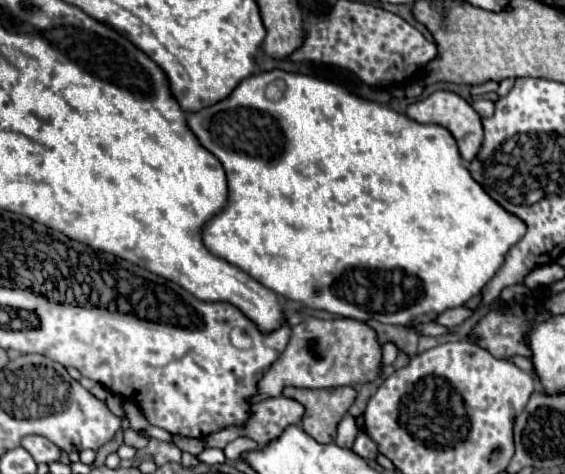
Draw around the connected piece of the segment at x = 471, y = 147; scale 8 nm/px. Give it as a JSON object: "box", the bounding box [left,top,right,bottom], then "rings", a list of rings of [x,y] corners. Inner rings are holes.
{"box":[407,90,483,162],"rings":[[[437,90],[433,92],[431,96],[427,96],[425,100],[419,100],[419,102],[413,102],[407,106],[407,116],[425,124],[425,122],[433,122],[433,124],[439,124],[443,128],[447,128],[451,132],[451,136],[457,140],[457,146],[459,146],[459,152],[461,152],[461,158],[465,162],[471,162],[479,148],[481,148],[481,142],[483,142],[483,128],[481,128],[481,116],[473,110],[473,106],[461,98],[459,94],[451,92],[451,90]]]}

